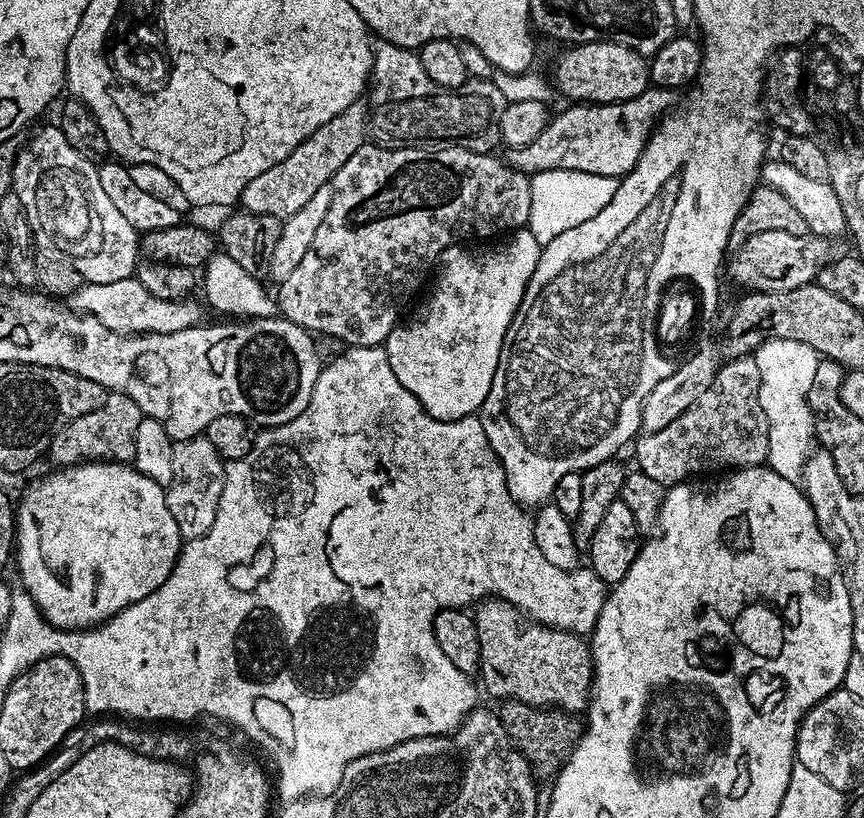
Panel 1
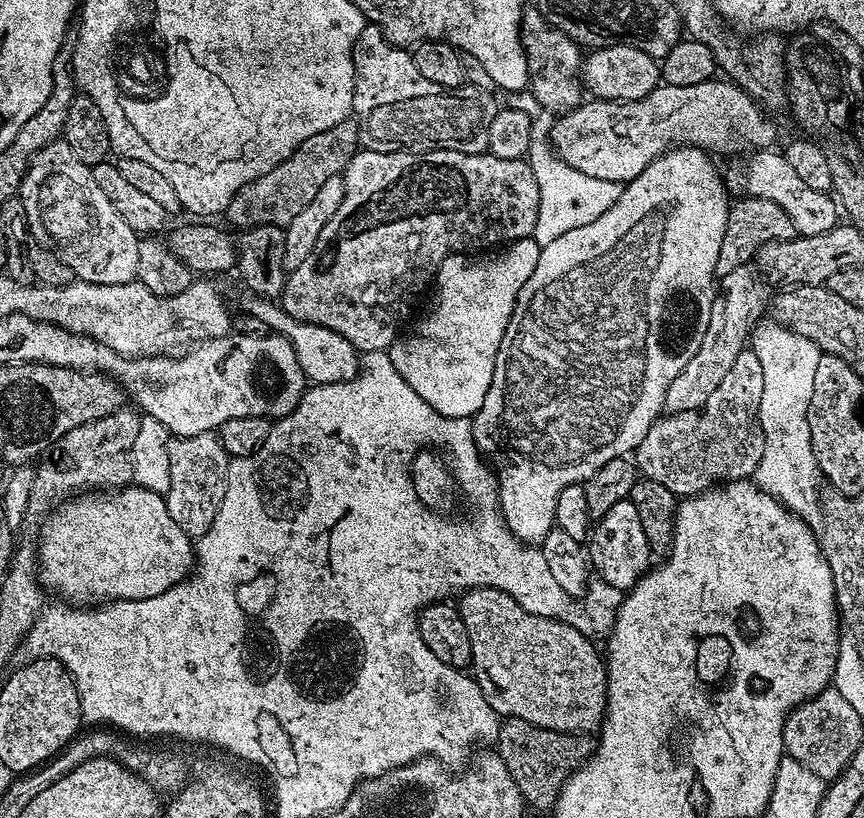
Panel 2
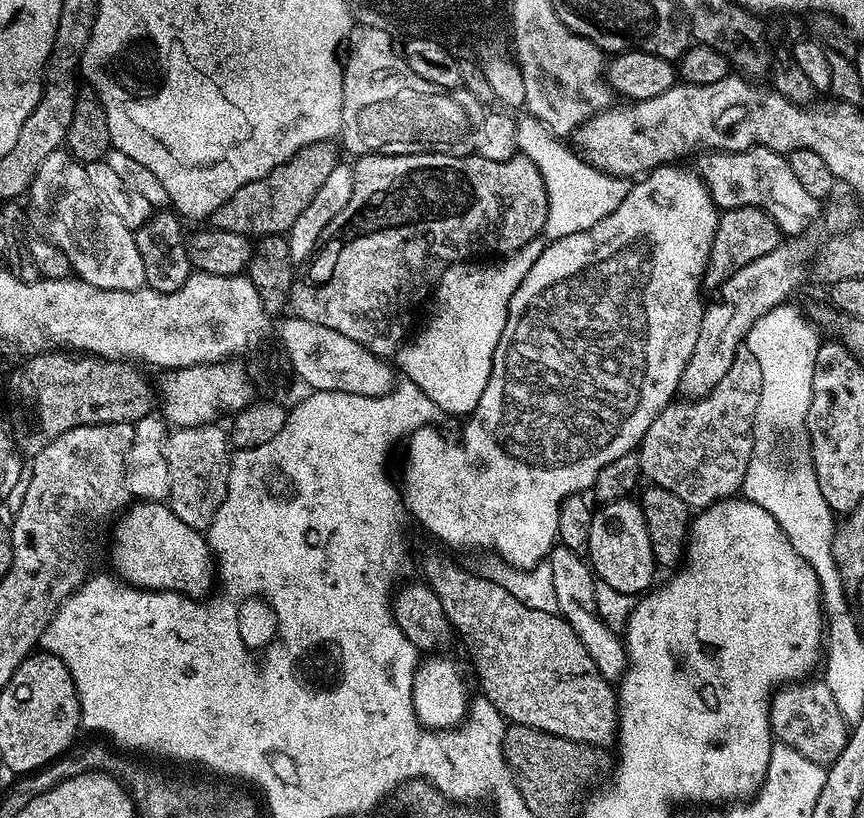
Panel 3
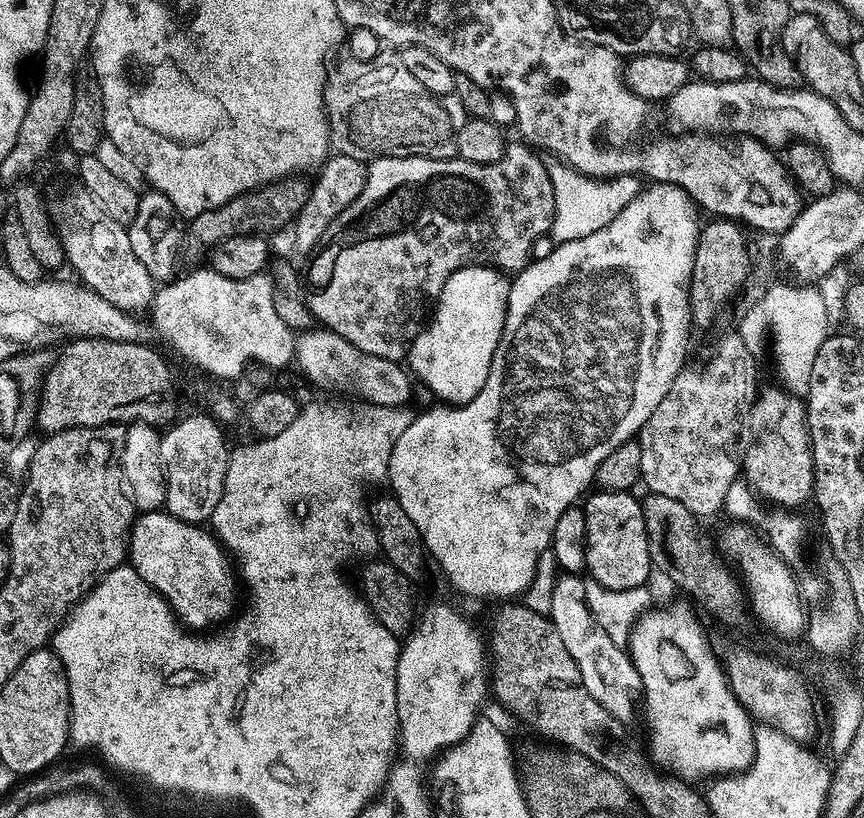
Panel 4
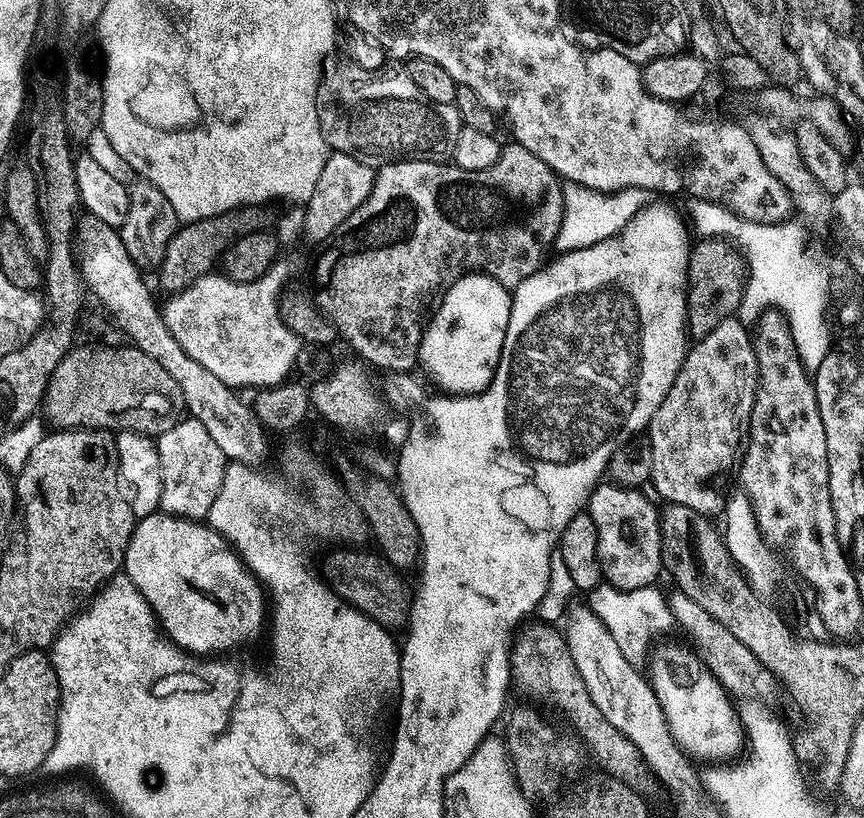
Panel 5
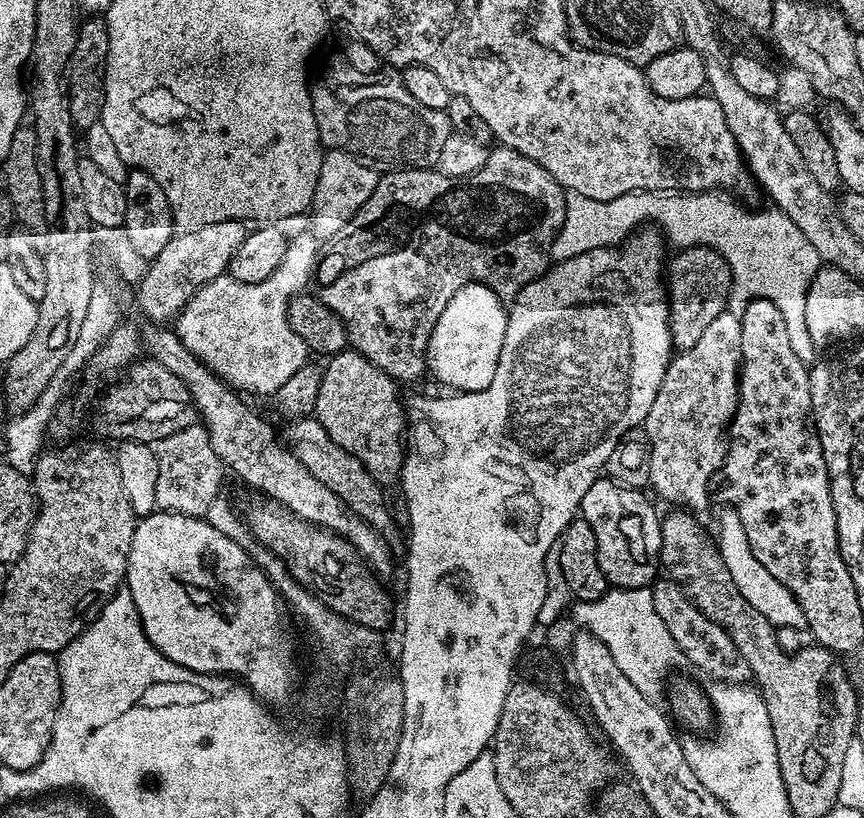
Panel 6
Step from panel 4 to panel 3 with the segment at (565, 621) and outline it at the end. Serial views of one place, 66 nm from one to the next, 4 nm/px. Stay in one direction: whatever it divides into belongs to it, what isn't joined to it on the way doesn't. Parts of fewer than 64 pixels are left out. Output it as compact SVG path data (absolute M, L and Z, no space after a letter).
M563 546L553 547L546 557L554 582L556 612L563 616L574 634L586 646L586 654L605 680L612 682L623 676L626 667L626 644L617 633L611 632L603 620L596 615L596 577L589 561L583 555Z

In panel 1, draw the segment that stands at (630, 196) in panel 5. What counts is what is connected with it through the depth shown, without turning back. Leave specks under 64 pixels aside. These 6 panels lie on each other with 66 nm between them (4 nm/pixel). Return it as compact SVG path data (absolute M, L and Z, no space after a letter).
M542 170L530 176L530 218L527 231L538 238L541 246L554 242L558 234L571 230L573 226L582 226L582 222L590 222L602 206L606 206L614 198L620 180L615 176L599 176L586 174L582 170Z

